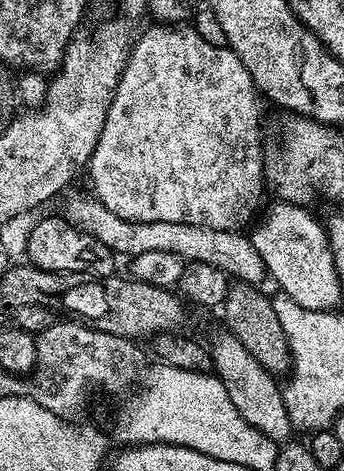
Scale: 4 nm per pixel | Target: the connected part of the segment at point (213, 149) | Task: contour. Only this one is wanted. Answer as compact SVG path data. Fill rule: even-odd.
M151 24L141 34L141 39L132 43L128 52L128 58L125 61L125 67L129 69L127 76L121 76L123 86L117 86L113 90L113 98L109 102L109 107L105 113L103 120L103 128L97 133L97 143L93 149L93 155L89 158L87 173L93 181L91 187L92 193L100 200L107 209L115 212L115 216L119 216L128 222L139 223L175 223L175 224L199 224L200 226L221 226L221 210L241 210L241 218L245 222L252 223L254 221L253 213L261 206L261 182L265 178L265 164L267 154L261 151L261 110L257 107L257 98L259 99L259 91L254 86L251 76L247 72L247 68L243 68L243 60L239 60L239 56L235 51L229 49L228 45L216 46L215 44L207 44L207 40L203 40L203 36L199 36L199 32L194 30L189 24ZM139 68L155 68L159 70L159 84L177 84L177 108L173 106L171 114L151 114L151 116L137 116L137 92L141 90L141 78L143 74L137 74Z

